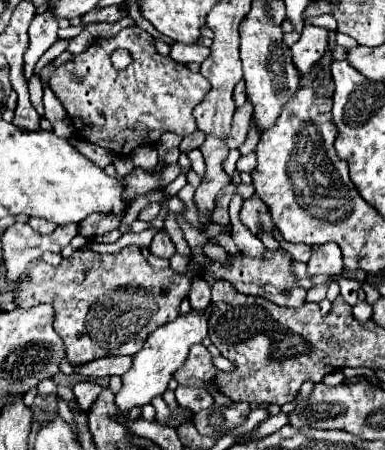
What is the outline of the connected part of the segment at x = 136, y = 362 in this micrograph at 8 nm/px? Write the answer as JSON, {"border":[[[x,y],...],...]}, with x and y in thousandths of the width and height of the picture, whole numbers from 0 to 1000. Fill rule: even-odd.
{"border":[[[543,678],[532,691],[501,691],[496,687],[491,696],[465,700],[449,718],[408,727],[408,736],[397,736],[387,744],[371,776],[345,789],[340,820],[314,838],[319,860],[299,878],[299,896],[304,896],[309,913],[330,913],[340,904],[382,900],[382,896],[392,896],[397,882],[423,878],[434,869],[434,851],[444,842],[444,829],[455,829],[481,807],[481,798],[491,793],[496,767],[522,762],[538,749],[538,718],[543,718],[548,691],[553,691],[553,678]]]}

